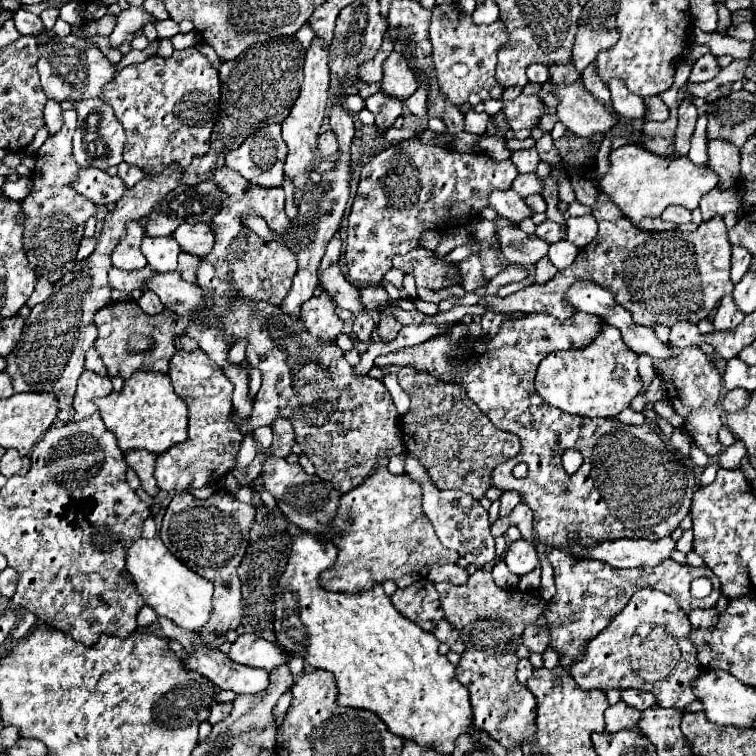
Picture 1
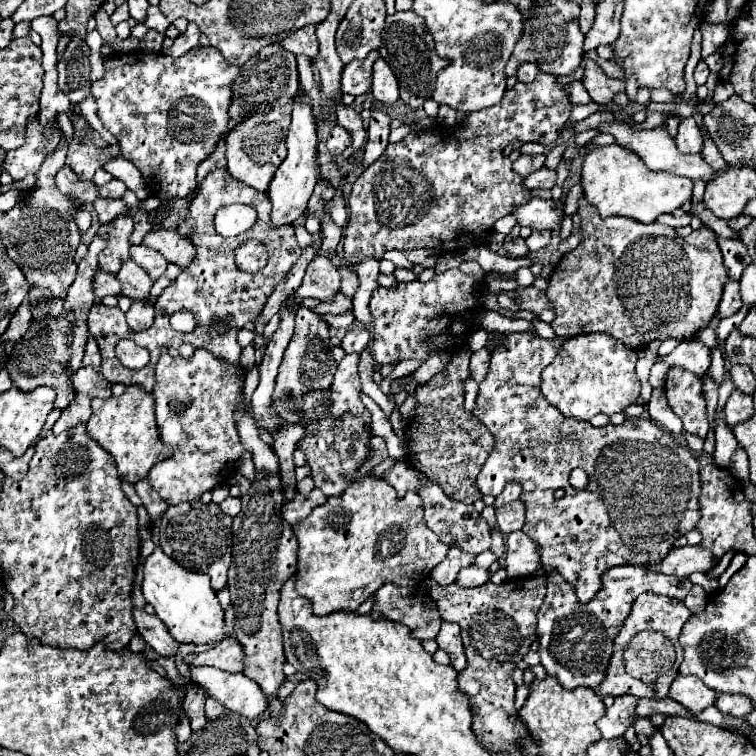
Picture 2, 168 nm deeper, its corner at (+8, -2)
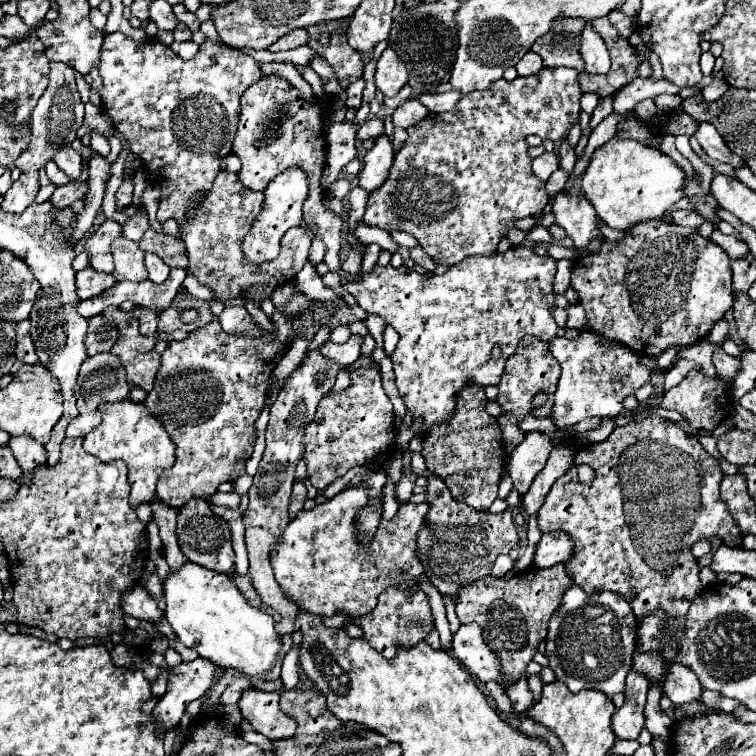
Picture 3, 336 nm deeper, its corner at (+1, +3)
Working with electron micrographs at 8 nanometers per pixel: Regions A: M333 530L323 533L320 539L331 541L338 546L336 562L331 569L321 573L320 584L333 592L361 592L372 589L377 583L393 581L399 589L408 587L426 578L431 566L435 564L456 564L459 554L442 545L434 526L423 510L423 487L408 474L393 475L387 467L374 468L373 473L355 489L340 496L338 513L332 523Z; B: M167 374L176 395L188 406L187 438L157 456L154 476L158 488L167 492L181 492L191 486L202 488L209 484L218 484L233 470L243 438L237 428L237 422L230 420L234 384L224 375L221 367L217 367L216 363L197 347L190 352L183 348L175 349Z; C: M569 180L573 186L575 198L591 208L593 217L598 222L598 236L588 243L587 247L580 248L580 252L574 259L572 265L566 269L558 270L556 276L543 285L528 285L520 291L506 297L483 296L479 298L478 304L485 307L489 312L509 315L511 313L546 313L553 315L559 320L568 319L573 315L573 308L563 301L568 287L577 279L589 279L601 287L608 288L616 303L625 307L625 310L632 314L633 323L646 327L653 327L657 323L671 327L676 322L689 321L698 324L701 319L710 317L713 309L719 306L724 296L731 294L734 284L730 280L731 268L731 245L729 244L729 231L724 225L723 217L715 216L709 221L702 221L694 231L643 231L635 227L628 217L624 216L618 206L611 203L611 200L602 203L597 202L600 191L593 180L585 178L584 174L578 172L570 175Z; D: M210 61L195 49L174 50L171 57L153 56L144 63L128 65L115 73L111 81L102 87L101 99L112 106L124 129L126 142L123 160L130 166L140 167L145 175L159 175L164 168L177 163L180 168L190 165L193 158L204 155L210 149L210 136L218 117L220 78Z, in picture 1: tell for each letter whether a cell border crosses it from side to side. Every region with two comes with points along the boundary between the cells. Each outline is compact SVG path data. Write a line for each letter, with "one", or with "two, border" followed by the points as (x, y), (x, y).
A: one
B: one
C: one
D: one

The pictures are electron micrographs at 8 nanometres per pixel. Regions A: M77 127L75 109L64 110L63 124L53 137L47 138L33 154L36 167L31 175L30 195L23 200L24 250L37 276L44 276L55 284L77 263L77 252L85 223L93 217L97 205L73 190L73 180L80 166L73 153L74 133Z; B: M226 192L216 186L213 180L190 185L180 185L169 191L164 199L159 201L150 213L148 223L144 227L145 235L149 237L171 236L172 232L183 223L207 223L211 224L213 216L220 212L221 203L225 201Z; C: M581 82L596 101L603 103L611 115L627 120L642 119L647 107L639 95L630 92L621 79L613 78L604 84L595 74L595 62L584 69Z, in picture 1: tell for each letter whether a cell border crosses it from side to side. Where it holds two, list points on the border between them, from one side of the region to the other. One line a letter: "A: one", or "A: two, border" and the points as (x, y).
A: one
B: one
C: two, border (607, 84), (611, 105), (617, 115)

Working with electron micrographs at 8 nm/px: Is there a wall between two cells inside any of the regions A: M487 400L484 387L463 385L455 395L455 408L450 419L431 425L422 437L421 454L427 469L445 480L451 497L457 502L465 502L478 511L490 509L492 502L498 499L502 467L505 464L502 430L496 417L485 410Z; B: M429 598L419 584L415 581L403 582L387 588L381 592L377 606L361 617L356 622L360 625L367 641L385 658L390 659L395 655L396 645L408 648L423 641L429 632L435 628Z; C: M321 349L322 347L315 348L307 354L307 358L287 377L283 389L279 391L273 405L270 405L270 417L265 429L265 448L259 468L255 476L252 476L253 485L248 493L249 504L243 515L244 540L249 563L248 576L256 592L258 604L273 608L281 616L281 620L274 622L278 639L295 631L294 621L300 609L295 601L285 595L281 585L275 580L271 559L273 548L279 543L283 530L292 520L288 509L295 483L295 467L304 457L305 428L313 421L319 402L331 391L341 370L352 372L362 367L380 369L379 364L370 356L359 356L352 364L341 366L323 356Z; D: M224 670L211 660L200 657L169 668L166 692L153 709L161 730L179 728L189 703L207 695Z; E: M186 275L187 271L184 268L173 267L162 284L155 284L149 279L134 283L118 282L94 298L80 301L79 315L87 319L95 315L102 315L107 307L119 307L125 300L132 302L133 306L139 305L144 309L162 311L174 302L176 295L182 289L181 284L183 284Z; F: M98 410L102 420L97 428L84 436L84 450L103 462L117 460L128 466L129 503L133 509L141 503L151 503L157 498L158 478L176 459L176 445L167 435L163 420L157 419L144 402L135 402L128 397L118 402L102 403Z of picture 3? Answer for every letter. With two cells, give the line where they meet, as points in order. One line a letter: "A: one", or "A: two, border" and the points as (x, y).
A: one
B: one
C: one
D: one
E: one
F: one

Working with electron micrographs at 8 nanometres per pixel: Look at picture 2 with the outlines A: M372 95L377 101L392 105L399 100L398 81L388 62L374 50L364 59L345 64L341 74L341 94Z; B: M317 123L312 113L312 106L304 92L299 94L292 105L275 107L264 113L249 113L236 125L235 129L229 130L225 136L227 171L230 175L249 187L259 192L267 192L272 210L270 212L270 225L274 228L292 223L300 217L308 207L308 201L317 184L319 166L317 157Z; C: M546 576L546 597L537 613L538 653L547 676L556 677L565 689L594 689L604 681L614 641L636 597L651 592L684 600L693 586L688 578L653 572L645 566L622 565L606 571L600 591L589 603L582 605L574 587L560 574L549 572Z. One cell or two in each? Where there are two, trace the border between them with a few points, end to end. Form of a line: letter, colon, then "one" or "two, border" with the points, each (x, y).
A: two, border (378, 55), (372, 66), (370, 94)
B: two, border (292, 105), (290, 123), (284, 140), (286, 154), (275, 170), (267, 186), (267, 191)
C: one

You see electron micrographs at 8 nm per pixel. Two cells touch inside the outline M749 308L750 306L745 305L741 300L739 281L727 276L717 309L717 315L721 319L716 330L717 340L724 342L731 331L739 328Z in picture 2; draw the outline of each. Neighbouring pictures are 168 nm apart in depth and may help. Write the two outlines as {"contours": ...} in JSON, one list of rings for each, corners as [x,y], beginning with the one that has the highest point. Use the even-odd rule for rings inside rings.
{"contours":[[[[727,276],[722,298],[717,309],[718,317],[721,320],[725,319],[725,317],[731,317],[742,308],[742,305],[745,304],[741,300],[739,281],[735,281],[734,278]]],[[[742,305],[742,308],[740,308],[737,313],[734,313],[731,317],[725,317],[725,319],[720,320],[717,327],[718,329],[716,330],[717,340],[724,342],[731,331],[739,328],[740,323],[746,318],[749,308],[750,306],[748,305]]]]}

